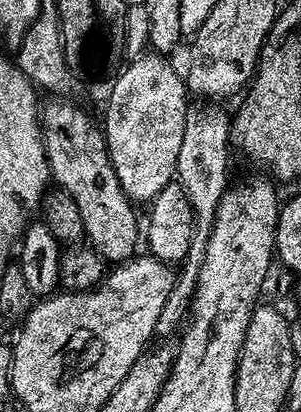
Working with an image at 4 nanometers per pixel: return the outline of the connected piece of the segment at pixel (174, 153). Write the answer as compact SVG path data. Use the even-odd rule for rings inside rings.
M147 52L123 65L113 79L110 99L106 102L104 133L106 147L116 168L116 176L130 201L149 203L169 182L175 181L180 160L180 144L184 140L184 124L188 113L188 91L183 75L161 53Z

